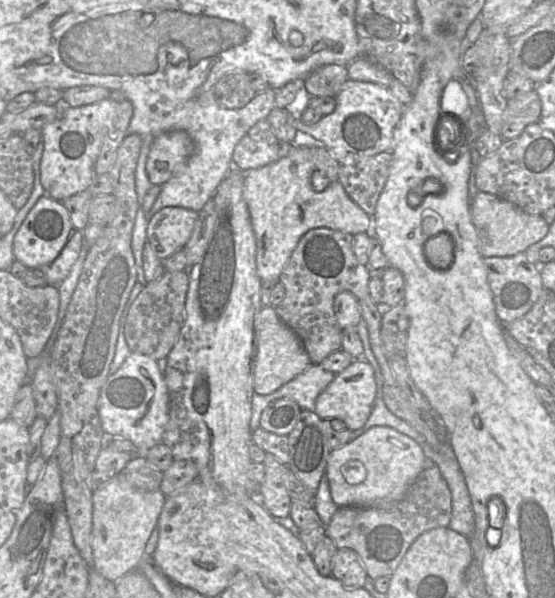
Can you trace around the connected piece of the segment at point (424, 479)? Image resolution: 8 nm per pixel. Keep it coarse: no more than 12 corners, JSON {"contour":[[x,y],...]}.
{"contour":[[426,458],[400,503],[340,507],[326,527],[390,577],[419,535],[448,527],[452,496]]}

